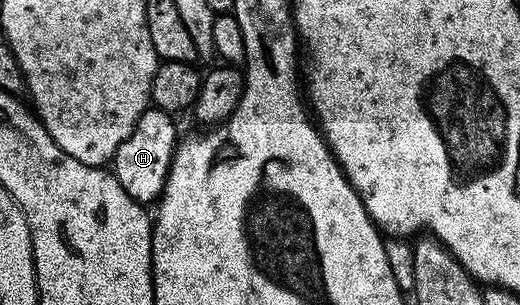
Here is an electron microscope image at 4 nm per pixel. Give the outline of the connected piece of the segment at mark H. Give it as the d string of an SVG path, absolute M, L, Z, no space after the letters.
M150 106L138 118L130 138L118 146L116 157L112 159L111 171L118 178L122 190L130 194L139 204L151 205L150 202L159 201L164 194L164 183L168 177L168 171L172 165L172 155L176 153L178 135L176 136L176 124L171 115L163 112L161 108Z

